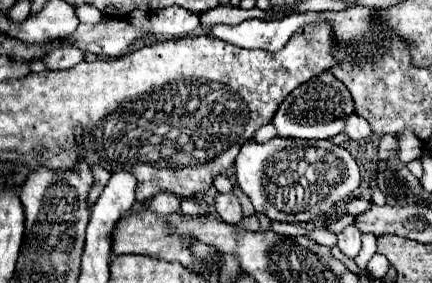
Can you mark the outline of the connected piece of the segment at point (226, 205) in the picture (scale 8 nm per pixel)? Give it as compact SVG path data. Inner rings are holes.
M233 192L229 194L215 194L215 210L221 216L223 222L227 224L237 224L243 214L241 214L241 204Z

